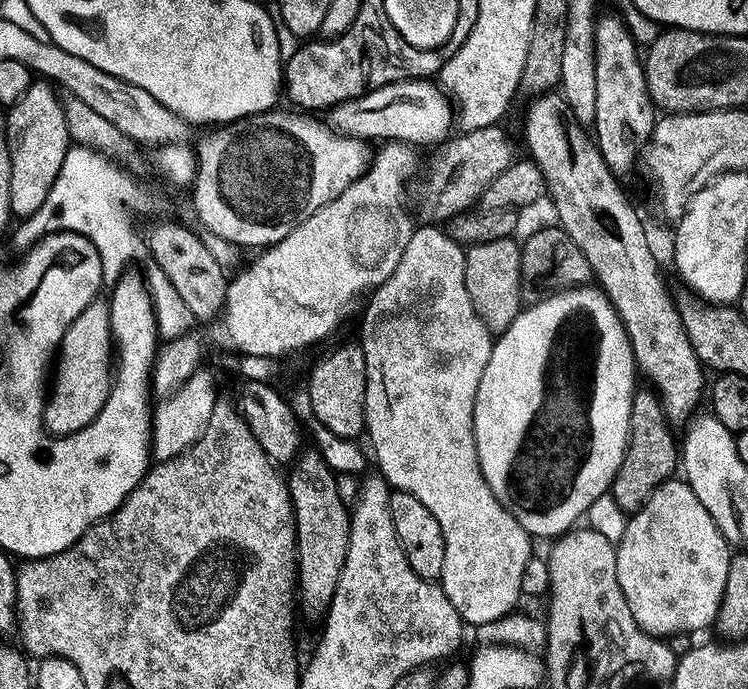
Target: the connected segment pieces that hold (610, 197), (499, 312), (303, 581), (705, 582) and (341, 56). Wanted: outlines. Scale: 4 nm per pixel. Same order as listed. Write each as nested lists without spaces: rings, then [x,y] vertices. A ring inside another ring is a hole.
[[[555,91],[543,93],[531,101],[532,105],[528,108],[528,113],[524,116],[524,144],[528,147],[527,155],[534,163],[539,166],[544,175],[544,187],[547,195],[552,195],[552,200],[556,203],[556,216],[558,219],[559,227],[564,229],[564,233],[567,234],[574,242],[574,246],[578,246],[578,250],[582,250],[582,254],[586,254],[586,262],[590,262],[592,267],[592,275],[595,283],[606,293],[608,301],[616,307],[617,314],[620,315],[620,321],[624,324],[624,329],[628,335],[628,341],[632,344],[632,356],[636,359],[636,367],[642,373],[649,385],[654,389],[657,396],[660,397],[660,405],[664,407],[664,413],[668,415],[669,421],[676,426],[687,425],[690,417],[697,411],[696,408],[700,404],[700,399],[705,399],[706,396],[706,380],[704,384],[704,372],[706,373],[705,365],[700,363],[698,354],[694,350],[694,346],[690,342],[690,338],[686,334],[686,326],[682,326],[682,318],[678,314],[676,309],[676,301],[673,293],[668,293],[668,288],[664,285],[664,280],[660,277],[660,264],[656,261],[656,256],[652,253],[652,248],[648,245],[648,236],[644,233],[644,224],[640,221],[640,216],[636,213],[634,205],[628,201],[627,196],[623,190],[620,189],[617,173],[611,172],[606,166],[606,162],[602,158],[599,148],[596,146],[595,139],[588,138],[584,134],[585,129],[577,126],[573,119],[571,112],[568,111],[568,103],[564,101],[563,96],[557,94]]]
[[[509,238],[480,242],[471,245],[464,254],[466,294],[470,294],[470,302],[478,318],[482,318],[488,331],[493,334],[504,332],[522,310],[522,303],[520,304],[522,254],[520,244],[514,241],[515,239]]]
[[[315,446],[297,455],[286,472],[288,493],[292,499],[292,516],[296,519],[296,582],[298,604],[308,616],[323,617],[332,604],[346,550],[350,550],[349,505],[340,497],[340,484],[332,473],[333,465]]]
[[[683,479],[665,480],[627,520],[628,525],[616,544],[616,573],[618,586],[622,586],[622,594],[626,594],[630,614],[634,614],[634,622],[638,622],[643,632],[661,638],[676,636],[679,632],[697,634],[703,628],[711,629],[724,597],[726,570],[732,557],[728,541],[724,539],[718,526],[714,526],[714,518],[706,514],[706,506],[698,502],[698,494],[694,494],[694,490],[690,490]]]
[[[356,32],[356,40],[344,40],[344,48],[340,48],[335,40],[321,39],[316,42],[304,42],[299,45],[293,57],[290,57],[282,68],[282,88],[300,110],[327,110],[344,100],[355,100],[362,86],[362,70],[360,70],[360,54],[362,48],[370,50],[370,62],[376,60],[372,56],[372,48],[380,48],[380,40],[372,36],[372,32]]]

